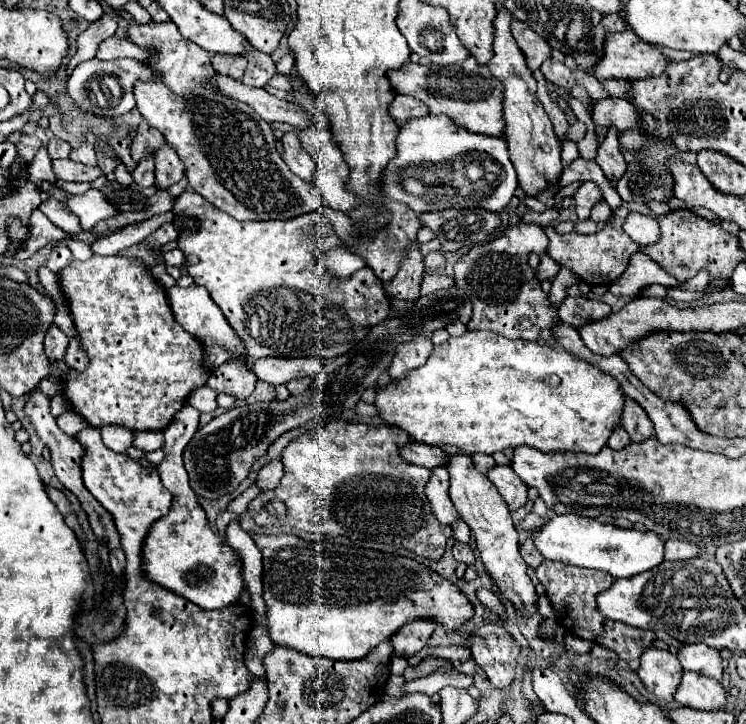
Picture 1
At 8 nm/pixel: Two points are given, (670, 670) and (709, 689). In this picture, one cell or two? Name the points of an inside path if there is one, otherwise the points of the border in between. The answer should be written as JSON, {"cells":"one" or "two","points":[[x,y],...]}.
{"cells":"two","points":[[674,702],[674,697],[676,696],[677,688],[679,688],[679,686],[681,685],[681,680],[684,671]]}

